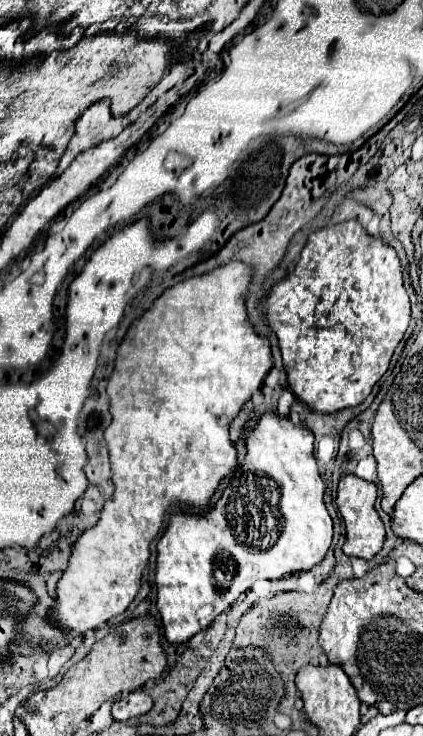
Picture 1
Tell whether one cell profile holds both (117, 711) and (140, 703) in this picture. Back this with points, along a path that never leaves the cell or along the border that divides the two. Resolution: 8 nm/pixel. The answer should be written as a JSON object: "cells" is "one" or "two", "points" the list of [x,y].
{"cells":"one","points":[[135,708]]}

